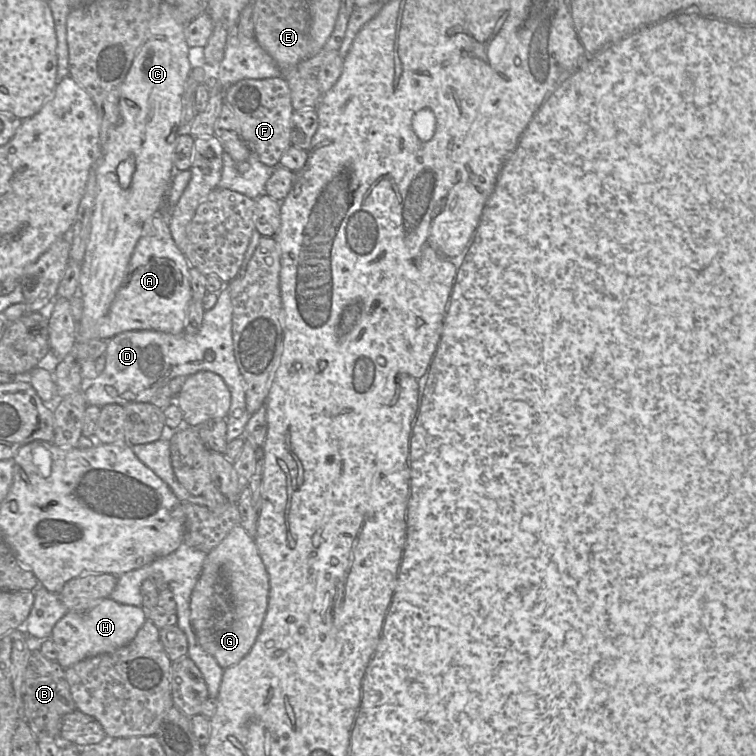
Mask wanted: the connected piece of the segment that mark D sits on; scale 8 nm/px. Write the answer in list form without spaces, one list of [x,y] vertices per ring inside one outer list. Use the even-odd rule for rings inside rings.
[[[229,285],[218,292],[216,305],[205,311],[201,328],[195,335],[172,335],[157,331],[125,331],[107,341],[106,367],[95,384],[84,391],[88,405],[149,403],[156,392],[176,377],[189,377],[199,371],[218,374],[231,393],[226,417],[227,442],[243,437],[250,414],[246,408],[245,380],[234,355],[232,301]]]

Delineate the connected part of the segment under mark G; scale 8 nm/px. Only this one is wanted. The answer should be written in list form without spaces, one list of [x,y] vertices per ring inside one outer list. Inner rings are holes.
[[[240,525],[235,526],[207,554],[206,560],[219,566],[229,588],[229,600],[227,611],[222,614],[223,618],[216,617],[209,632],[198,636],[198,642],[223,669],[226,669],[240,662],[250,652],[260,632],[268,604],[268,573],[259,554],[255,537],[250,536]]]

